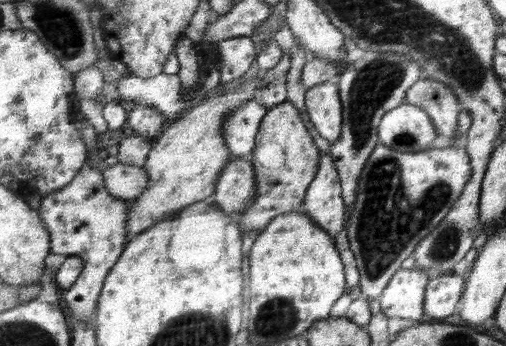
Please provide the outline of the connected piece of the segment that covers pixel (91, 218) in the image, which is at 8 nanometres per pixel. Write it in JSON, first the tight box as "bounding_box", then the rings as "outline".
{"bounding_box":[40,165,130,327],"outline":[[[86,165],[76,179],[66,188],[50,196],[43,197],[40,206],[42,218],[53,240],[53,253],[66,258],[50,258],[50,262],[66,262],[71,256],[81,256],[85,260],[85,271],[77,283],[67,290],[61,297],[66,309],[72,310],[78,321],[90,323],[96,327],[96,316],[99,311],[99,302],[106,281],[113,268],[125,254],[129,246],[129,218],[130,201],[118,200],[110,196],[106,184],[105,174],[96,168]]]}

